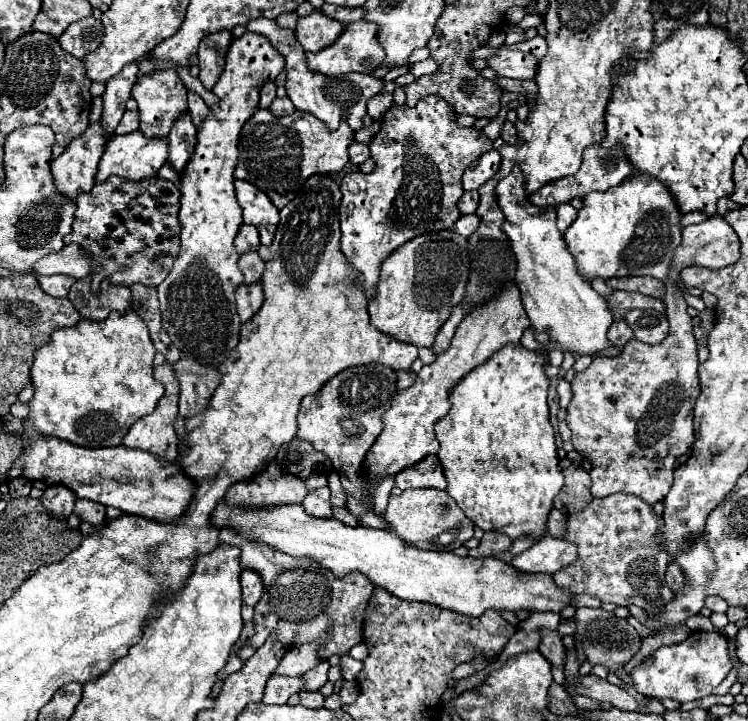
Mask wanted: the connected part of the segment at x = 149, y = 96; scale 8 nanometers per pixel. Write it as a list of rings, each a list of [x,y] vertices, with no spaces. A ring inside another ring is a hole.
[[[156,70],[154,74],[142,74],[142,78],[136,80],[134,90],[132,90],[132,98],[138,102],[138,110],[140,110],[140,130],[146,136],[168,136],[172,122],[176,120],[176,116],[180,116],[182,112],[188,110],[186,104],[186,86],[184,82],[178,78],[176,70]]]

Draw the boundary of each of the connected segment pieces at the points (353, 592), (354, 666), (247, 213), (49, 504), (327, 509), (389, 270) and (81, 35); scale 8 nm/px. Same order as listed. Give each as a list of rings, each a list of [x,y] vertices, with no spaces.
[[[230,528],[220,530],[220,542],[238,546],[242,550],[240,566],[256,570],[264,580],[264,594],[260,602],[254,606],[255,634],[251,638],[251,644],[240,650],[242,660],[248,660],[256,649],[264,644],[270,632],[276,632],[280,642],[284,642],[288,648],[312,642],[328,632],[324,648],[320,650],[322,660],[334,654],[348,654],[354,644],[362,642],[362,626],[354,618],[354,610],[364,608],[372,596],[374,586],[368,582],[368,578],[364,578],[362,574],[334,578],[334,574],[330,570],[324,570],[324,566],[320,566],[318,562],[280,554],[272,550],[268,544],[240,538]]]
[[[343,655],[341,657],[341,672],[342,672],[342,677],[345,680],[348,681],[353,681],[356,680],[357,675],[359,674],[363,668],[363,663],[362,662],[356,662],[353,658],[351,658],[349,655]]]
[[[236,180],[236,198],[244,210],[244,224],[252,224],[260,230],[260,242],[268,246],[274,238],[274,230],[280,222],[278,208],[270,198],[250,182]]]
[[[48,486],[44,490],[42,502],[44,502],[44,508],[48,512],[52,512],[56,516],[62,516],[62,518],[68,518],[74,510],[76,494],[66,486]]]
[[[328,486],[308,492],[308,496],[302,500],[302,506],[304,506],[304,510],[310,516],[332,518],[332,506],[330,506],[330,490],[328,490]]]
[[[452,230],[416,236],[380,264],[376,294],[368,304],[370,322],[384,334],[416,346],[432,346],[438,330],[466,294],[470,274],[468,240]]]
[[[88,16],[70,24],[68,30],[64,30],[64,34],[58,38],[58,42],[62,50],[66,50],[68,54],[84,58],[100,46],[102,36],[104,36],[102,22],[96,20],[94,16]]]

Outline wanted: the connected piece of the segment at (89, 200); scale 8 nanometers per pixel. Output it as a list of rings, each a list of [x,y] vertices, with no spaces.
[[[112,176],[106,182],[96,184],[90,192],[80,192],[76,198],[72,232],[64,238],[64,242],[80,244],[86,252],[92,254],[96,262],[100,262],[100,268],[92,272],[92,292],[100,290],[100,282],[104,278],[108,278],[112,284],[124,284],[124,286],[132,286],[134,282],[140,282],[144,286],[156,288],[160,282],[164,282],[180,250],[178,210],[180,210],[178,186],[158,176],[140,180],[140,182],[130,182],[120,176]]]

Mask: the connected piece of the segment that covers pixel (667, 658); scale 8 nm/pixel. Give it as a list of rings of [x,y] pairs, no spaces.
[[[692,632],[684,642],[662,646],[652,652],[652,666],[638,666],[630,678],[634,688],[648,698],[672,698],[682,702],[700,700],[728,676],[732,662],[728,656],[728,640],[718,632]]]

